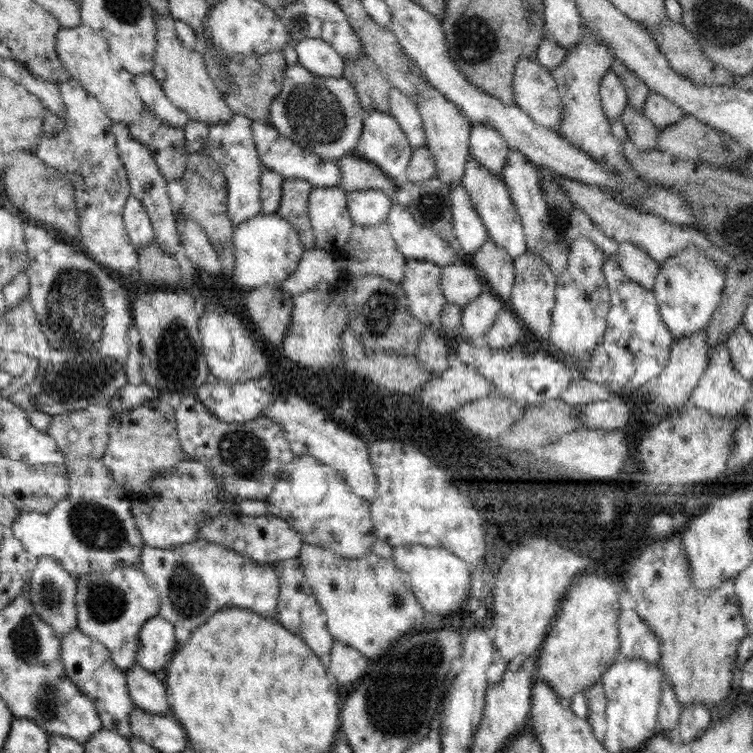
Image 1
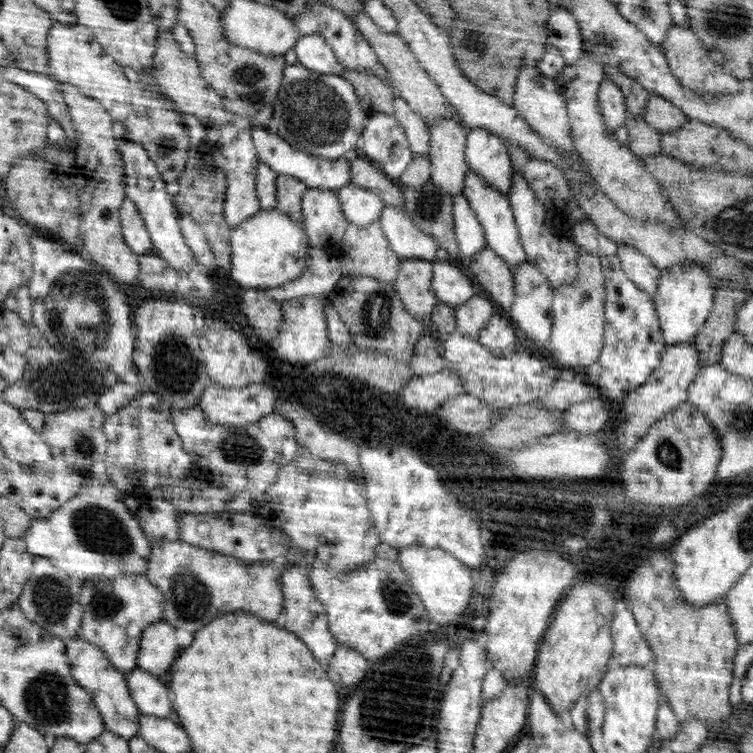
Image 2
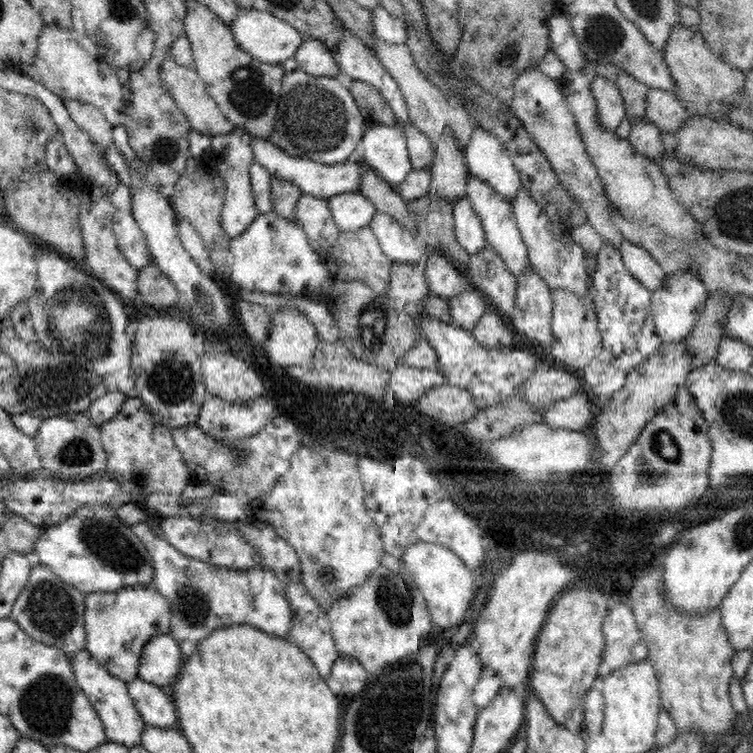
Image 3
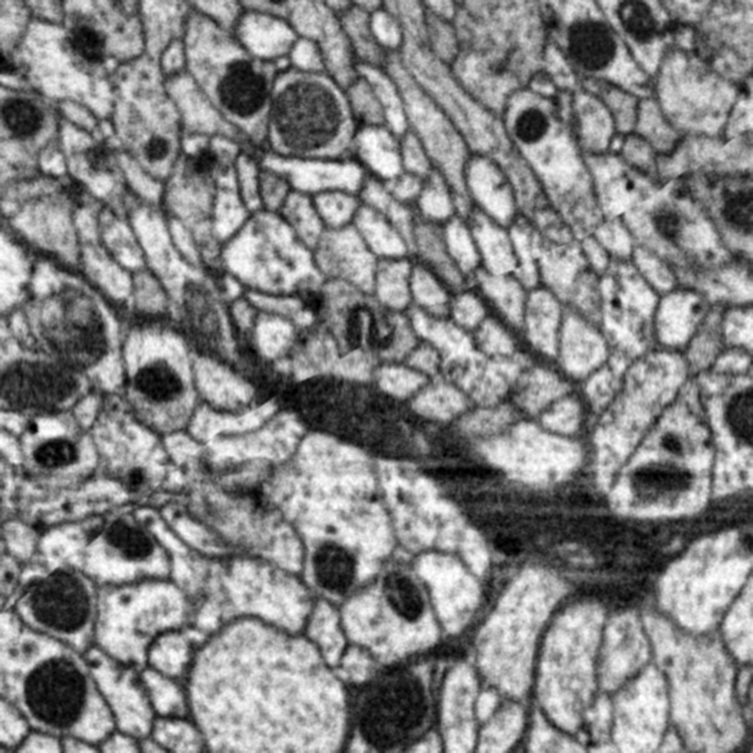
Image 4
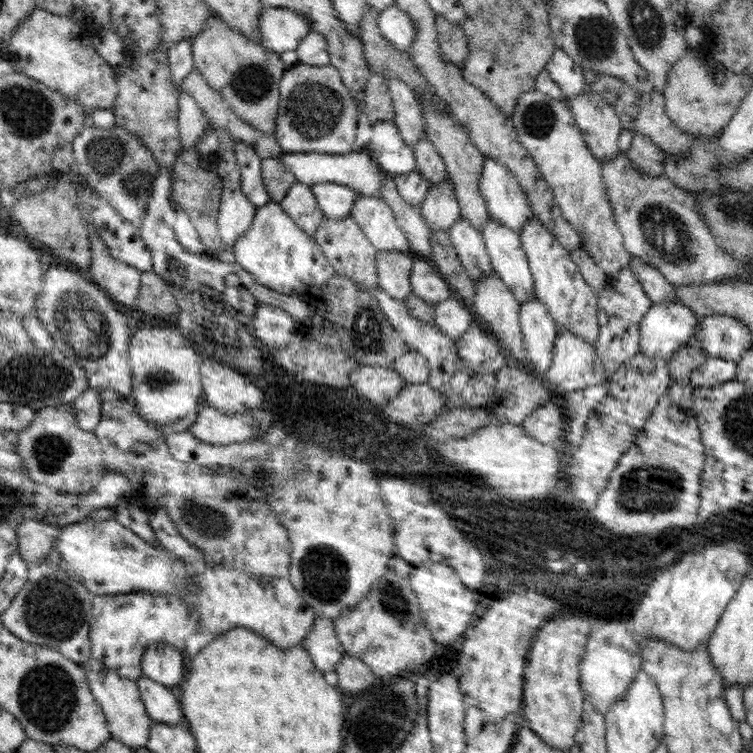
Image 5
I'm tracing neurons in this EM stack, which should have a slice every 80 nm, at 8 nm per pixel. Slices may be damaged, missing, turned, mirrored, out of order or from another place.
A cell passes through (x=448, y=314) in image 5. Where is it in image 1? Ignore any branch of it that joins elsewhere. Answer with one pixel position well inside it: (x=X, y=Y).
(x=478, y=317)

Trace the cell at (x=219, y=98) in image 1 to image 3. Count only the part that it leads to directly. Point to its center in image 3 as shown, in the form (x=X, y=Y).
(x=185, y=86)

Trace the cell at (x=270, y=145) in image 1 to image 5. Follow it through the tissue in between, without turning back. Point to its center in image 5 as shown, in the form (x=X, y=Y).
(x=357, y=170)

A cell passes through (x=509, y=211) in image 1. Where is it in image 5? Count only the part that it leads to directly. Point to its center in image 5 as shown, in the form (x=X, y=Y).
(x=505, y=248)

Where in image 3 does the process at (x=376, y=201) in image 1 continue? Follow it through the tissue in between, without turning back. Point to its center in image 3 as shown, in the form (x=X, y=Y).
(x=351, y=212)

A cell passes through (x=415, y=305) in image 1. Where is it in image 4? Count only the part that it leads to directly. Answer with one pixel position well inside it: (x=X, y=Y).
(x=393, y=274)

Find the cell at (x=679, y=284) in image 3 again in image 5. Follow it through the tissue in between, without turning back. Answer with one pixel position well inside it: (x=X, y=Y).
(x=668, y=326)

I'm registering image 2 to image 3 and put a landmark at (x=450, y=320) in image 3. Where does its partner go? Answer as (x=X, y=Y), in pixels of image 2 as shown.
(x=450, y=327)

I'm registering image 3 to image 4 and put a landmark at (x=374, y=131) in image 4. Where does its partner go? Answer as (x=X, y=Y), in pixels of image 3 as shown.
(x=382, y=133)

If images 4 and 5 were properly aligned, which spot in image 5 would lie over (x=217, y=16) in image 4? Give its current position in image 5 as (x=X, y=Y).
(x=225, y=11)

